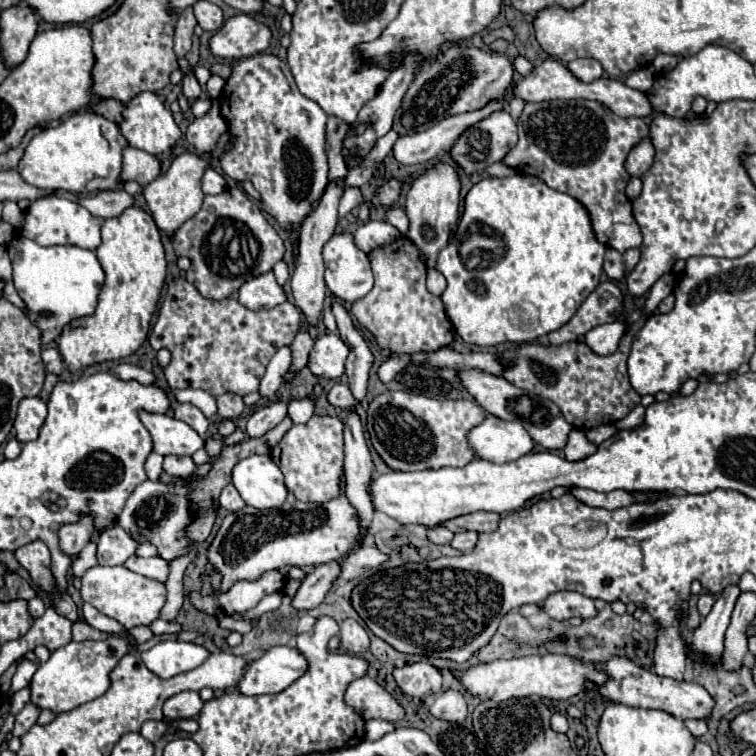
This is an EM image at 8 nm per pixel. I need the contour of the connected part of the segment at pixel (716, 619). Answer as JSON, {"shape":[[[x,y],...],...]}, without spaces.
{"shape":[[[738,584],[726,586],[722,594],[716,598],[712,612],[706,616],[706,622],[702,622],[694,632],[692,646],[696,646],[700,654],[706,654],[704,658],[720,658],[720,654],[724,652],[724,634],[730,624],[730,616],[738,596],[740,596]]]}

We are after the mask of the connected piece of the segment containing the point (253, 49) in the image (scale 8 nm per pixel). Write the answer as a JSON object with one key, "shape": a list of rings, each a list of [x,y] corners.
{"shape":[[[250,14],[232,16],[210,40],[212,54],[228,60],[238,60],[264,52],[272,42],[272,32],[266,24]]]}

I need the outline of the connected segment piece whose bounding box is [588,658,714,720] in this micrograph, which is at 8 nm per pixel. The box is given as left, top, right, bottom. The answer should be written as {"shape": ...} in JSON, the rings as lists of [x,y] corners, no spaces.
{"shape":[[[612,658],[612,660],[604,662],[602,666],[612,676],[612,680],[608,680],[600,688],[594,688],[592,684],[588,684],[588,688],[596,690],[604,698],[622,702],[626,706],[662,710],[680,720],[686,720],[686,718],[688,720],[710,720],[710,716],[712,716],[714,698],[708,694],[708,690],[704,690],[704,686],[700,686],[696,682],[676,682],[672,678],[660,678],[652,670],[636,666],[632,660],[624,660],[624,658]]]}

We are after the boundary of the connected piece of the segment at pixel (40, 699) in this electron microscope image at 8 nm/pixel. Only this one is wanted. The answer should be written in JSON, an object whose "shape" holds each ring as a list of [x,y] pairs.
{"shape":[[[120,636],[110,640],[98,640],[98,642],[94,640],[68,642],[66,646],[54,650],[48,662],[38,666],[30,682],[30,702],[40,710],[52,710],[54,714],[62,714],[102,696],[110,686],[108,672],[116,666],[116,662],[126,652],[128,652],[128,644]]]}

